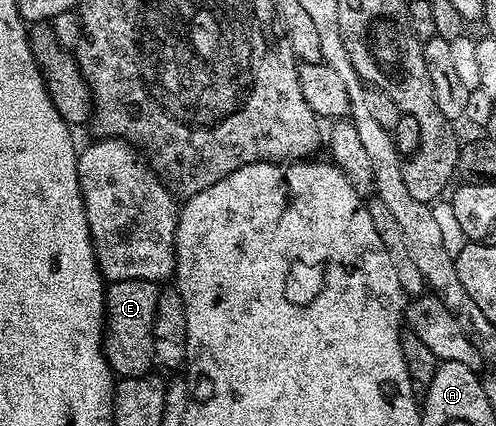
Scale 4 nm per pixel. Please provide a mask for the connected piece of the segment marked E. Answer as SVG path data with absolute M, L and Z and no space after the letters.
M114 280L104 294L104 356L117 377L147 376L153 371L154 318L161 289L155 280Z

